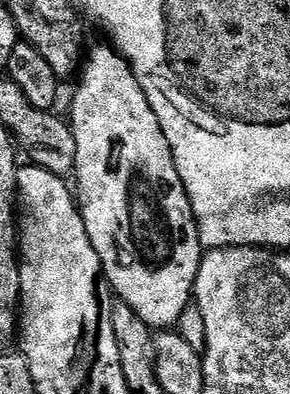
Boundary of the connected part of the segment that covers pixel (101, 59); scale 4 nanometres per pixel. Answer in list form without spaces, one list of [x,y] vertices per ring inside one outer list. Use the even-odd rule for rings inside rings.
[[[111,45],[90,51],[91,48],[86,52],[77,79],[79,88],[71,99],[69,118],[77,145],[73,172],[77,206],[83,215],[89,241],[93,249],[97,249],[102,274],[106,282],[107,279],[111,282],[117,298],[125,301],[125,305],[129,305],[129,309],[133,309],[133,313],[137,313],[137,317],[152,329],[171,329],[192,302],[195,278],[205,248],[199,244],[195,214],[191,212],[185,185],[177,173],[169,141],[165,141],[157,113],[153,113],[130,63]]]

